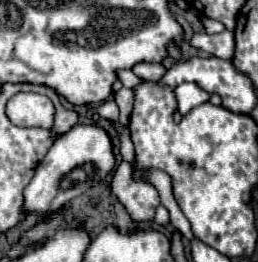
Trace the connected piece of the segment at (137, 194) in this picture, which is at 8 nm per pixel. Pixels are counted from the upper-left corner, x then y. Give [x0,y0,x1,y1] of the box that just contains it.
[110,161,160,221]

